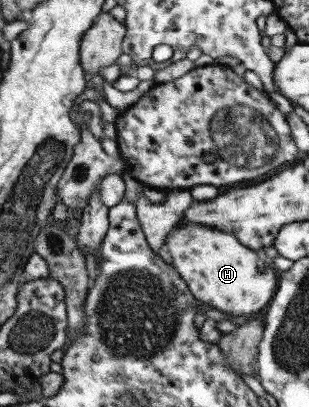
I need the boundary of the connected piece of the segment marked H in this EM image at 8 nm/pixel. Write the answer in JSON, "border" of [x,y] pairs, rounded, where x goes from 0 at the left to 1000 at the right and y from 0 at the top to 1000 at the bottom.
{"border":[[[592,541],[589,553],[566,550],[544,568],[528,607],[544,609],[560,661],[628,735],[738,771],[767,794],[854,759],[893,715],[896,666],[841,622],[786,607],[744,572]]]}

